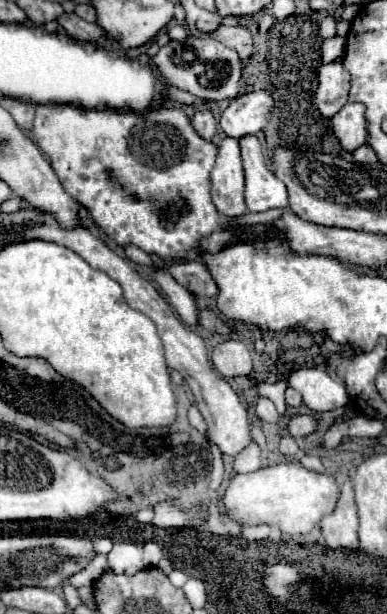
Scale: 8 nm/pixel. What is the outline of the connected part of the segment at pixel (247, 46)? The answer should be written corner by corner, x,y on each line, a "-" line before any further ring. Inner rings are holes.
221,24
215,32
209,34
211,38
219,40
221,44
237,50
241,62
247,62
247,58
253,54
253,40
251,40
251,34
241,28
241,26
225,26

